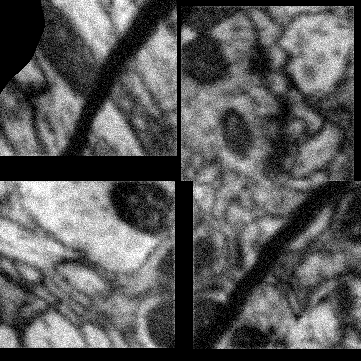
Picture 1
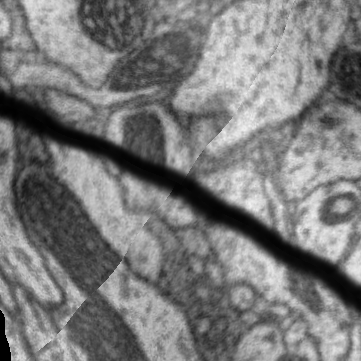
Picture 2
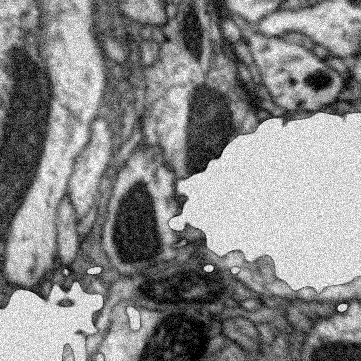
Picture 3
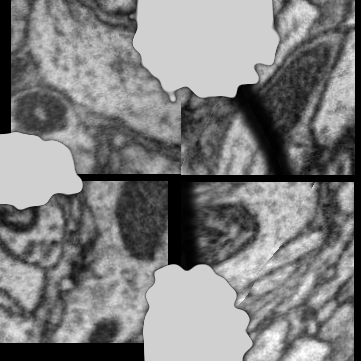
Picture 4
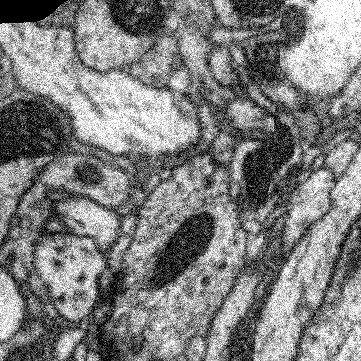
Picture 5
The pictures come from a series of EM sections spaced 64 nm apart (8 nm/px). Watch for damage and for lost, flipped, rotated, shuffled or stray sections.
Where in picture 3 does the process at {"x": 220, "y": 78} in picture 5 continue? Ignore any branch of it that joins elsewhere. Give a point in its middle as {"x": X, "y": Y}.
{"x": 238, "y": 329}

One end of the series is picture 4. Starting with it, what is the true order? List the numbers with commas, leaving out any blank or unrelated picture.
4, 2, 3, 1, 5

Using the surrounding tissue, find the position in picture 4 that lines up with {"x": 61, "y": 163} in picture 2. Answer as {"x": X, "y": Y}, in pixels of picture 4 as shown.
{"x": 308, "y": 24}

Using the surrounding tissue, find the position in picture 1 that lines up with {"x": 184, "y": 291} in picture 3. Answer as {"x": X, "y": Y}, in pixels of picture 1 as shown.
{"x": 197, "y": 253}

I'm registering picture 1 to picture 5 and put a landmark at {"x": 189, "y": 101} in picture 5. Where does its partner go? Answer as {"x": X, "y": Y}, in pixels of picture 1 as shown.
{"x": 244, "y": 235}

